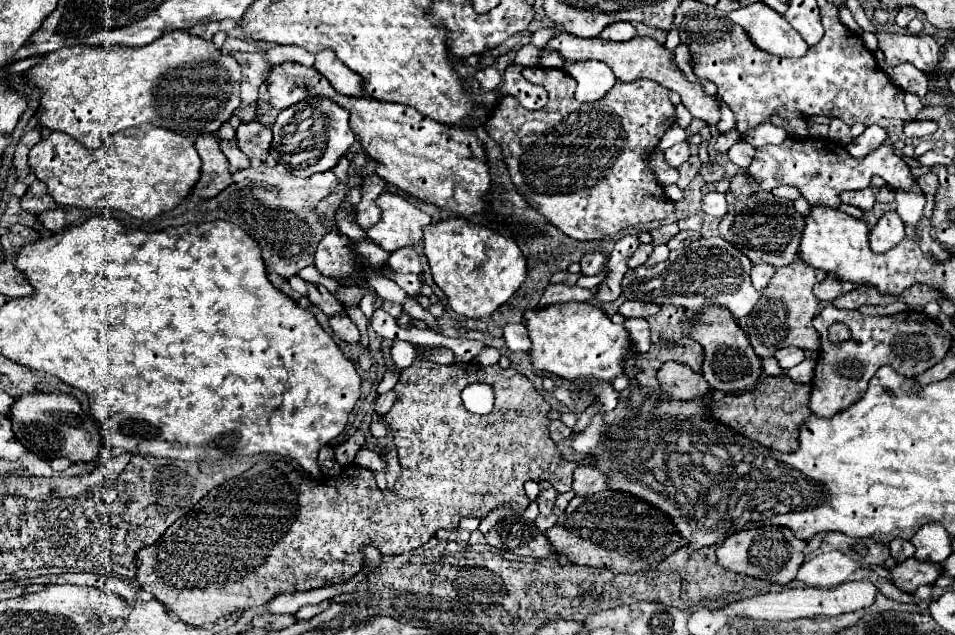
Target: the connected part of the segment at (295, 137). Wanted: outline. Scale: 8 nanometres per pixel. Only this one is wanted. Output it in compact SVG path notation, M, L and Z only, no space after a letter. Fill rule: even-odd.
M308 98L282 110L272 126L274 140L270 152L294 176L312 176L316 172L332 170L338 160L354 144L356 136L348 126L348 112L328 98Z

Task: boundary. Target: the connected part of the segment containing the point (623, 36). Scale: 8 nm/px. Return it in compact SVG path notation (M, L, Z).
M614 22L612 26L604 28L604 32L600 36L604 40L612 40L612 42L626 42L636 36L636 30L630 22Z

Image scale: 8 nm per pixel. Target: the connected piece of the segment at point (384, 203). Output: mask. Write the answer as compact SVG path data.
M384 192L376 200L380 220L366 230L368 238L384 248L396 252L404 246L414 246L422 240L422 228L430 224L430 216L404 200L400 194Z

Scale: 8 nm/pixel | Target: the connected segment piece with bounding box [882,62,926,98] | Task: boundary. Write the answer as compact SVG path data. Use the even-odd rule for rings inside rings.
M904 62L904 64L898 64L898 66L882 64L882 70L888 74L888 78L896 86L908 88L910 92L914 92L920 98L924 98L924 94L926 94L926 74L922 74L918 68L914 68L912 64Z

